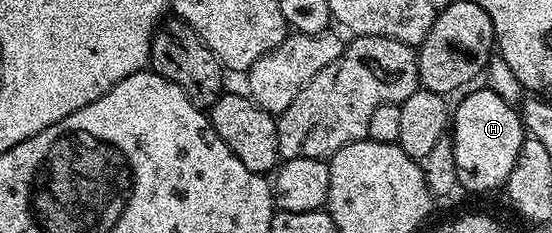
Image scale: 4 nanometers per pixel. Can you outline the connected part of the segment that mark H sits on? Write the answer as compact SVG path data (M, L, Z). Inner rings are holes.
M488 88L470 89L451 114L451 137L460 189L500 191L515 168L515 156L527 136L521 115Z

